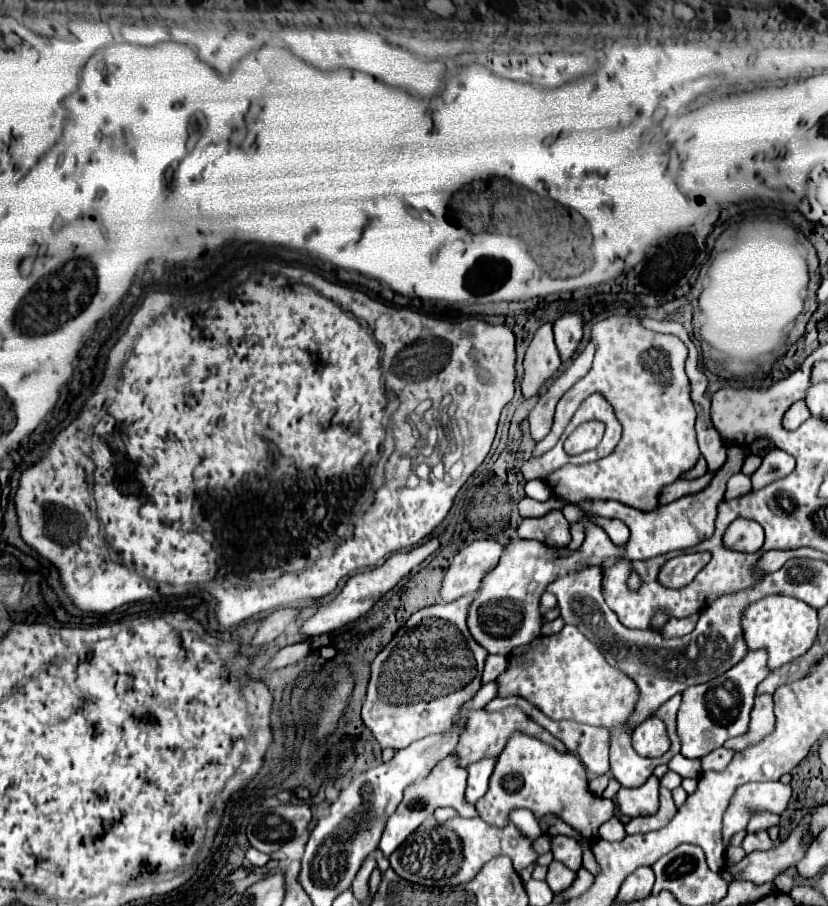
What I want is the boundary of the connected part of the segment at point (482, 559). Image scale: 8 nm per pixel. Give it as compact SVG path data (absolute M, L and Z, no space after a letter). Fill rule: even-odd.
M476 539L456 553L440 587L440 601L448 603L462 595L474 595L484 573L498 565L502 545L494 539Z

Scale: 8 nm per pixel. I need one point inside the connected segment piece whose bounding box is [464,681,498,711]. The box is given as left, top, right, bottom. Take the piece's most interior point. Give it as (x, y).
(489, 691)

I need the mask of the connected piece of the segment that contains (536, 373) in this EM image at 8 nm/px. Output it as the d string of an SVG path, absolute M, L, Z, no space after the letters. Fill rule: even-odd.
M544 323L532 337L526 355L524 355L524 377L522 377L522 393L524 397L532 397L538 393L540 385L552 377L562 359L560 353L554 345L554 335L552 335L552 323Z

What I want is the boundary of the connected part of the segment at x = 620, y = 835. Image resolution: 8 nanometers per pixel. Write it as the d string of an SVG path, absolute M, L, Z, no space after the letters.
M613 816L601 825L597 832L598 839L604 839L610 842L621 841L626 835L624 824L617 816Z

